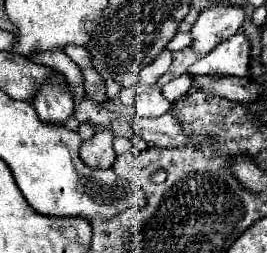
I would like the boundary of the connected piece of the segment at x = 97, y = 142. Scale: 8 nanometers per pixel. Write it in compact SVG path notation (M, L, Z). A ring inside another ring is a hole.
M98 131L90 141L84 141L80 147L80 157L84 165L92 169L108 169L112 167L116 153L112 149L114 135L110 131Z

